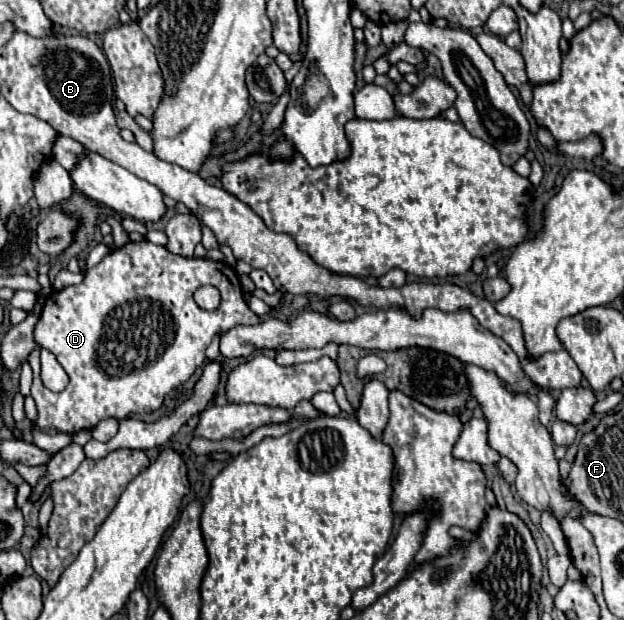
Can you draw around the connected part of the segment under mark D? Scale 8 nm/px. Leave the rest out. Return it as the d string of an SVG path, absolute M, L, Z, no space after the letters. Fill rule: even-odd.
M148 240L128 242L126 246L106 254L78 286L68 286L48 296L40 320L34 330L36 342L50 350L60 366L66 370L70 382L66 390L52 392L40 378L40 352L34 350L28 356L28 364L34 372L32 398L38 408L38 428L54 428L74 434L78 430L90 430L104 418L122 420L128 414L154 412L162 406L166 394L186 382L204 360L204 352L216 334L224 334L238 324L258 324L260 318L248 308L240 286L240 276L226 262L214 262L208 258L184 258L168 252L164 246L156 246ZM200 286L214 286L220 290L220 306L214 312L198 308L194 292Z

